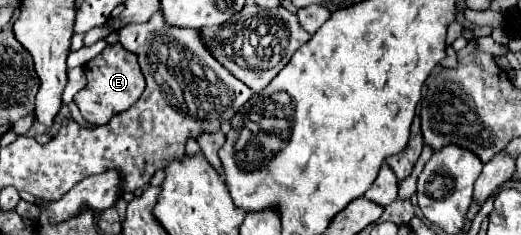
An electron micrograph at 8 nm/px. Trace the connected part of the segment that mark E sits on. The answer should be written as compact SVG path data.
M120 44L106 46L96 58L92 58L84 66L84 72L86 72L88 84L84 86L84 90L80 90L74 96L74 104L80 108L84 120L90 124L96 124L96 126L108 124L112 116L128 110L140 98L140 94L146 86L138 60L136 60L136 54L126 52Z

